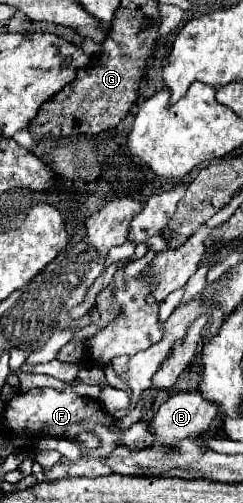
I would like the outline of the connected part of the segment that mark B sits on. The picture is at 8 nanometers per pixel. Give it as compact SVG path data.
M200 390L176 392L156 412L150 428L158 434L158 444L176 446L184 438L202 436L218 414L216 404L202 398Z

